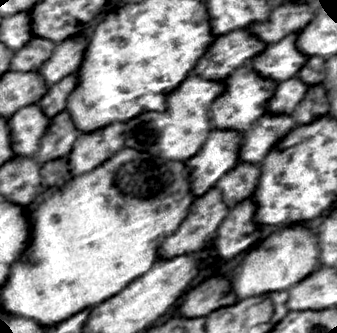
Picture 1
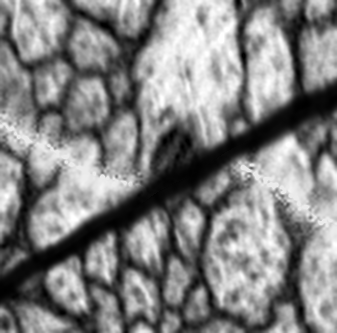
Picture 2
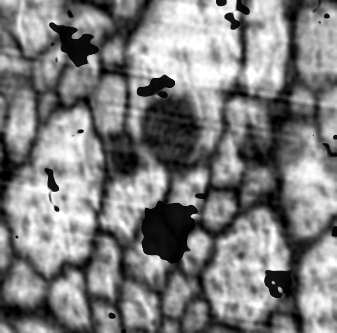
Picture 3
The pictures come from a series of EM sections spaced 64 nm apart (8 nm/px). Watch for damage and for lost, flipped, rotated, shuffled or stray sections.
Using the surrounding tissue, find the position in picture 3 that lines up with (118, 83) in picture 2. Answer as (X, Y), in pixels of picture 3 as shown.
(110, 57)

